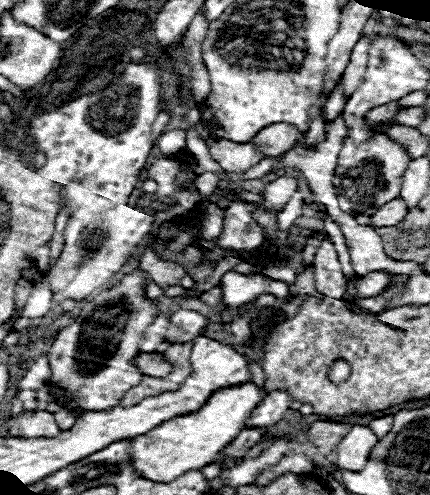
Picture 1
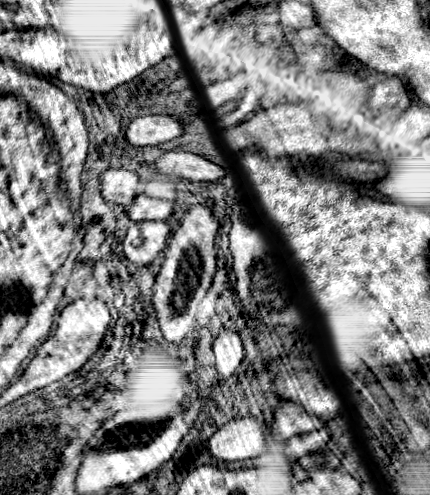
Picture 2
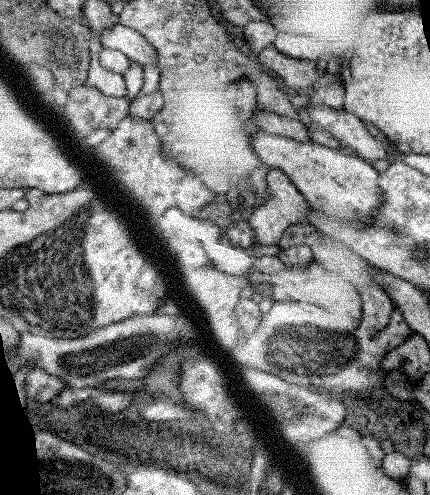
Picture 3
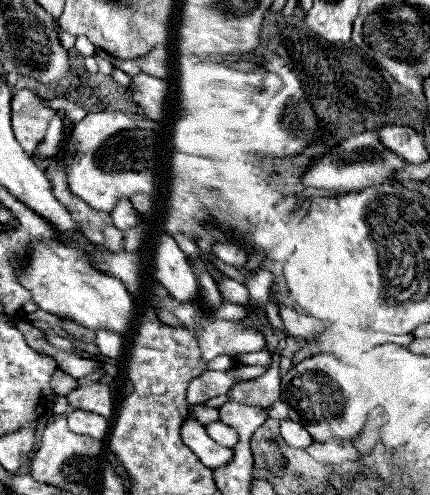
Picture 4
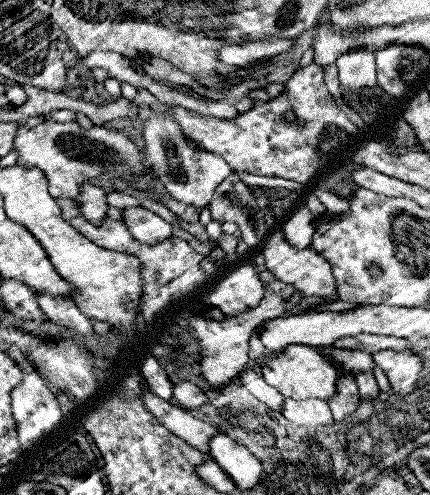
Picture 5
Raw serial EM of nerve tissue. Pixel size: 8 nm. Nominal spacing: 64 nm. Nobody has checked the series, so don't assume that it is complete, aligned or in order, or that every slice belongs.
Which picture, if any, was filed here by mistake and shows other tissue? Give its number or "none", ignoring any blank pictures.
2

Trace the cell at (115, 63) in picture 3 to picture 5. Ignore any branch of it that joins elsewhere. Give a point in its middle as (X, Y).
(190, 397)

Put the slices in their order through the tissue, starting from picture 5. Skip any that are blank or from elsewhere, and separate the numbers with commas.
5, 1, 4, 3

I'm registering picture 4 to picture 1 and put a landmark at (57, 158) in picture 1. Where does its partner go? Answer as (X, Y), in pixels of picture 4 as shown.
(236, 79)

